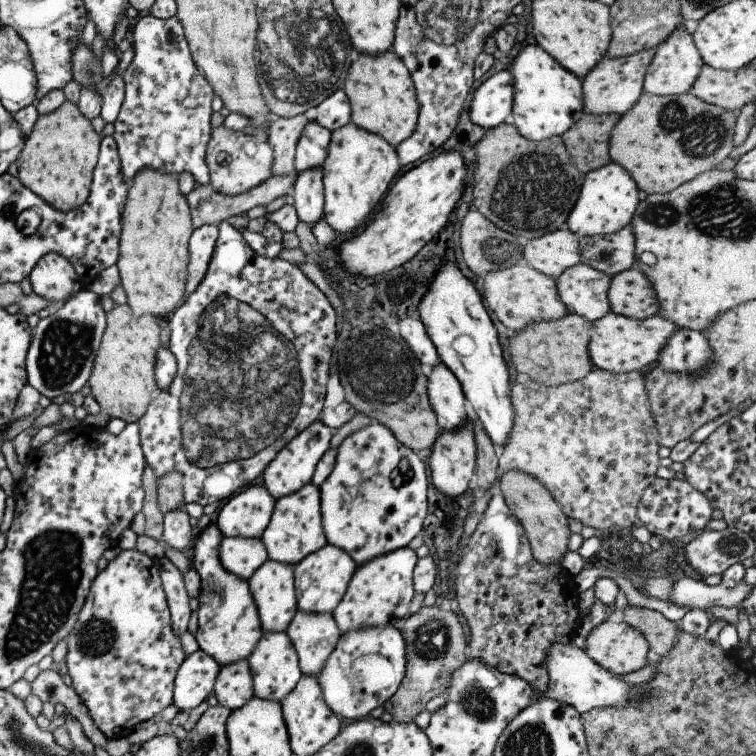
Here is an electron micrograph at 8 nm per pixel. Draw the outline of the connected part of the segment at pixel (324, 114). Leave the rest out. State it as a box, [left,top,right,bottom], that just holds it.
[314,89,350,132]

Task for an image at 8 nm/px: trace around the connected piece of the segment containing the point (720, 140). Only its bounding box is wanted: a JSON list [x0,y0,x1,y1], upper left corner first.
[608,93,735,195]

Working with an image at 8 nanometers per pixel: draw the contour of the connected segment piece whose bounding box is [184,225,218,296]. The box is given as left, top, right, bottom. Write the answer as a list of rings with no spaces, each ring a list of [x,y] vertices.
[[[204,225],[194,229],[191,236],[189,236],[185,296],[191,294],[201,283],[213,255],[217,236],[217,227],[213,225]]]

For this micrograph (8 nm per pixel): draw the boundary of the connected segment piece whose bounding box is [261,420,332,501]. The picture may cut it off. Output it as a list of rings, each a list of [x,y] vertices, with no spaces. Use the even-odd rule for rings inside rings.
[[[315,420],[313,424],[309,424],[308,428],[305,428],[303,432],[289,440],[277,452],[277,455],[267,464],[267,467],[261,474],[263,480],[262,486],[269,492],[269,496],[274,501],[283,498],[283,496],[293,494],[299,488],[303,488],[305,484],[310,483],[317,462],[321,459],[325,450],[329,449],[329,440],[331,437],[331,430],[319,420]]]

